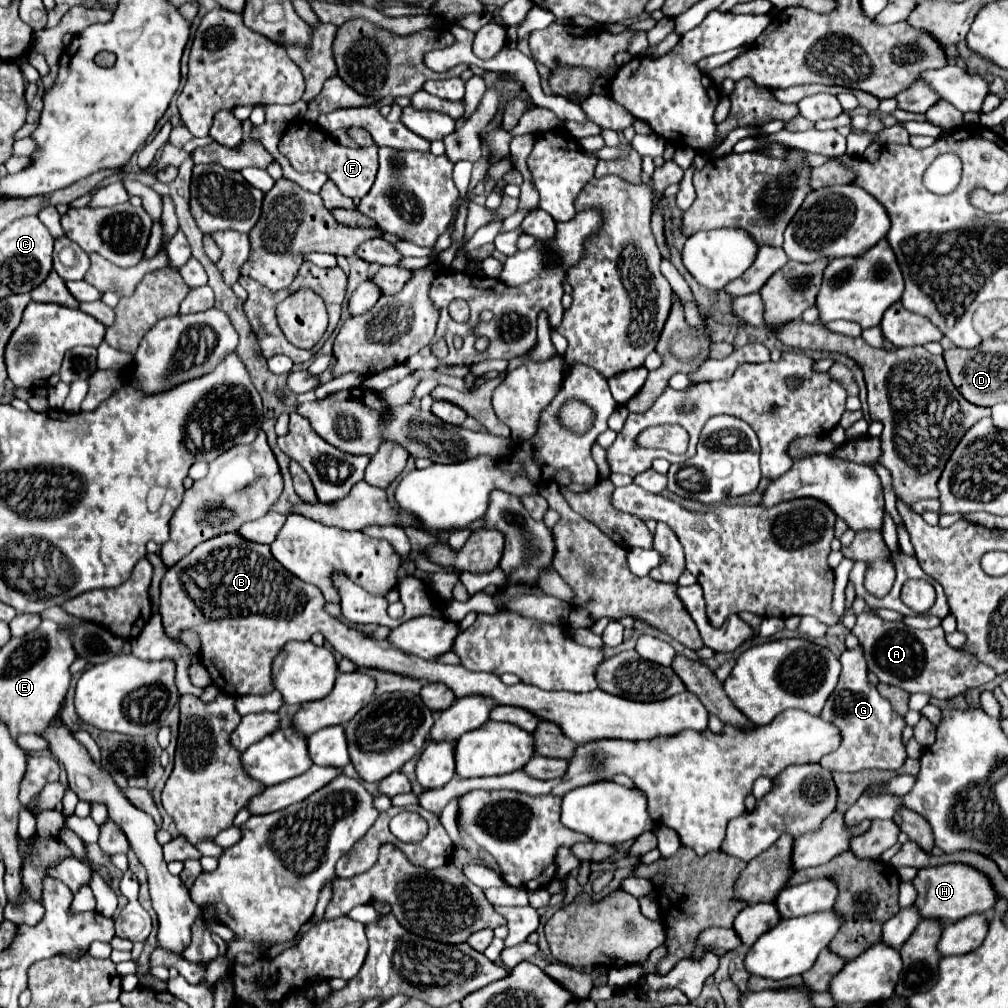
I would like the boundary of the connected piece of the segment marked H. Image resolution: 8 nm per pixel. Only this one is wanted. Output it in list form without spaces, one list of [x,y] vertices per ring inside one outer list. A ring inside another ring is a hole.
[[[941,864],[933,868],[921,868],[917,878],[913,880],[919,896],[915,906],[919,908],[923,918],[939,918],[945,924],[957,922],[969,914],[983,914],[993,910],[997,902],[997,892],[993,884],[989,884],[987,876],[981,876],[977,868],[969,868],[969,864]]]

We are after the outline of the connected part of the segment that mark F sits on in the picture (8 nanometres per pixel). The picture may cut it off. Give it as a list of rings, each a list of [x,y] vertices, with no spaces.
[[[293,120],[289,122],[281,142],[279,142],[279,150],[281,154],[285,154],[289,158],[289,162],[293,164],[293,168],[297,172],[325,172],[329,176],[329,180],[335,182],[335,186],[341,190],[341,194],[349,196],[349,198],[363,198],[373,182],[375,182],[375,174],[377,174],[377,150],[379,146],[363,146],[363,148],[347,148],[343,144],[339,144],[337,140],[333,140],[327,132],[323,132],[321,128],[317,128],[317,124],[307,122],[307,120]]]

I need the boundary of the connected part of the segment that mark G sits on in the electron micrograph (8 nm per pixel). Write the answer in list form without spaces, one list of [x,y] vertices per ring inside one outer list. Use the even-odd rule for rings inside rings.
[[[861,646],[845,650],[841,656],[841,676],[839,684],[829,696],[821,718],[835,724],[841,730],[843,742],[841,746],[827,754],[819,764],[827,770],[837,772],[859,772],[867,768],[875,770],[899,770],[907,760],[907,752],[903,746],[903,728],[905,718],[897,714],[887,698],[879,694],[879,690],[867,680],[867,662],[861,652]]]

